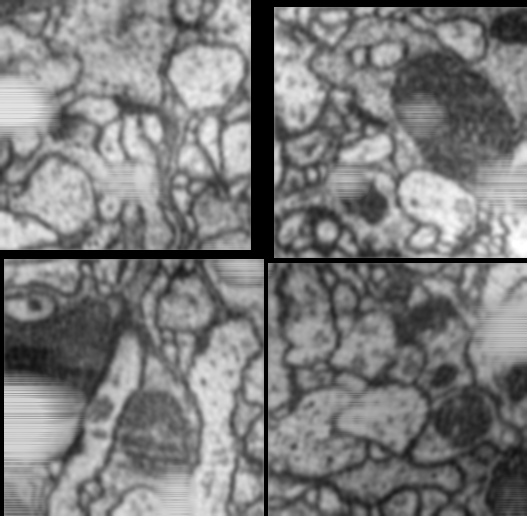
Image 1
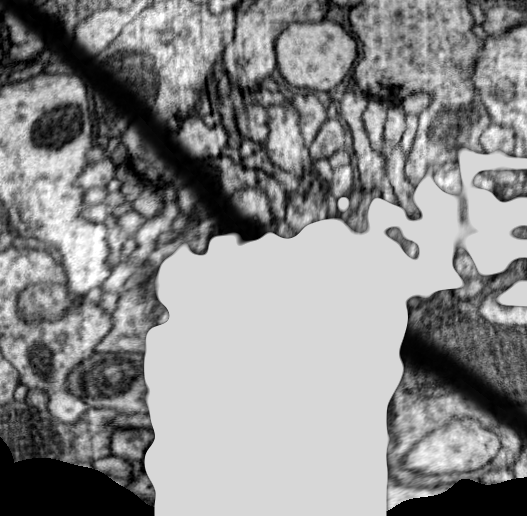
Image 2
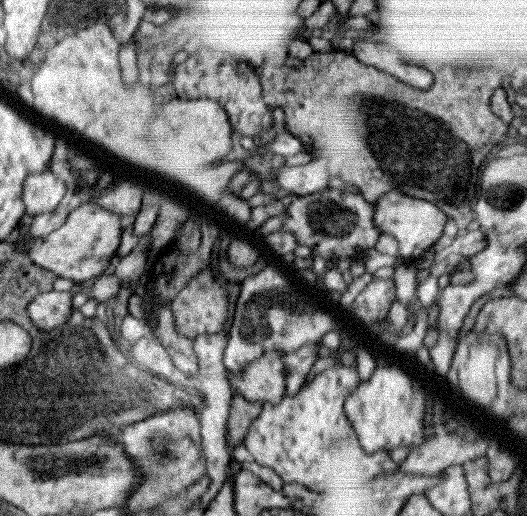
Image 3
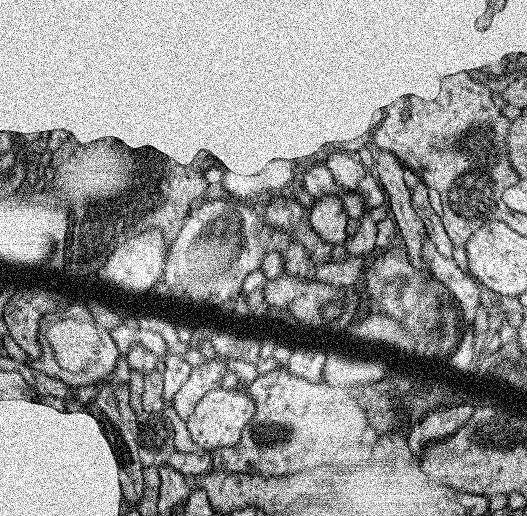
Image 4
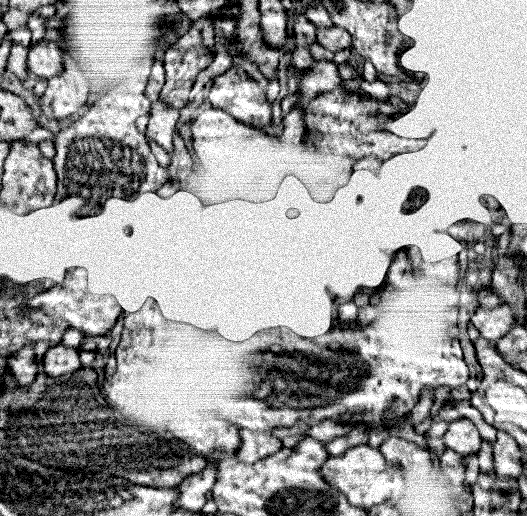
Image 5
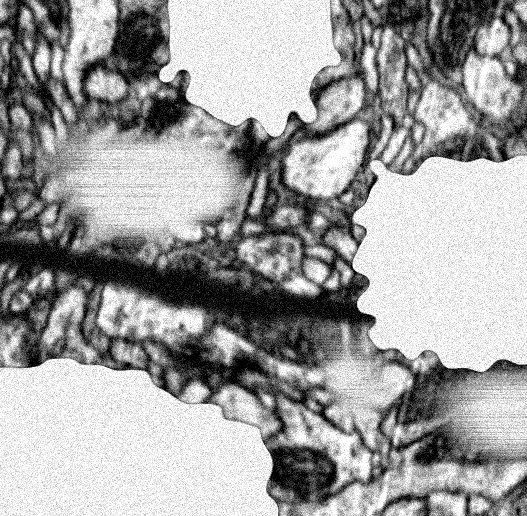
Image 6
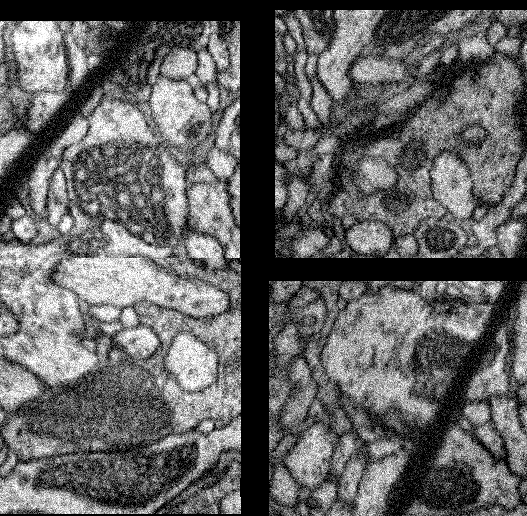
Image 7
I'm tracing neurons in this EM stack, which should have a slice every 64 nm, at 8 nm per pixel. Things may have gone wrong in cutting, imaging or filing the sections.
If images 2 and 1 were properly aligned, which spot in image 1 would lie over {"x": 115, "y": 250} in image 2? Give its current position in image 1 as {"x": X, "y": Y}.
{"x": 477, "y": 287}

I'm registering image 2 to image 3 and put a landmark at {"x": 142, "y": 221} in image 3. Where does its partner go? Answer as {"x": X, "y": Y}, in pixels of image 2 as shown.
{"x": 403, "y": 194}

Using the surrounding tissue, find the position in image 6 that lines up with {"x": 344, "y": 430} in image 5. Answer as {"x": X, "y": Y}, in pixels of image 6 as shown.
{"x": 243, "y": 368}

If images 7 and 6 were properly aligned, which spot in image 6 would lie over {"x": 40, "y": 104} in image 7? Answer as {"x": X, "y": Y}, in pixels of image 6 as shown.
{"x": 333, "y": 94}

